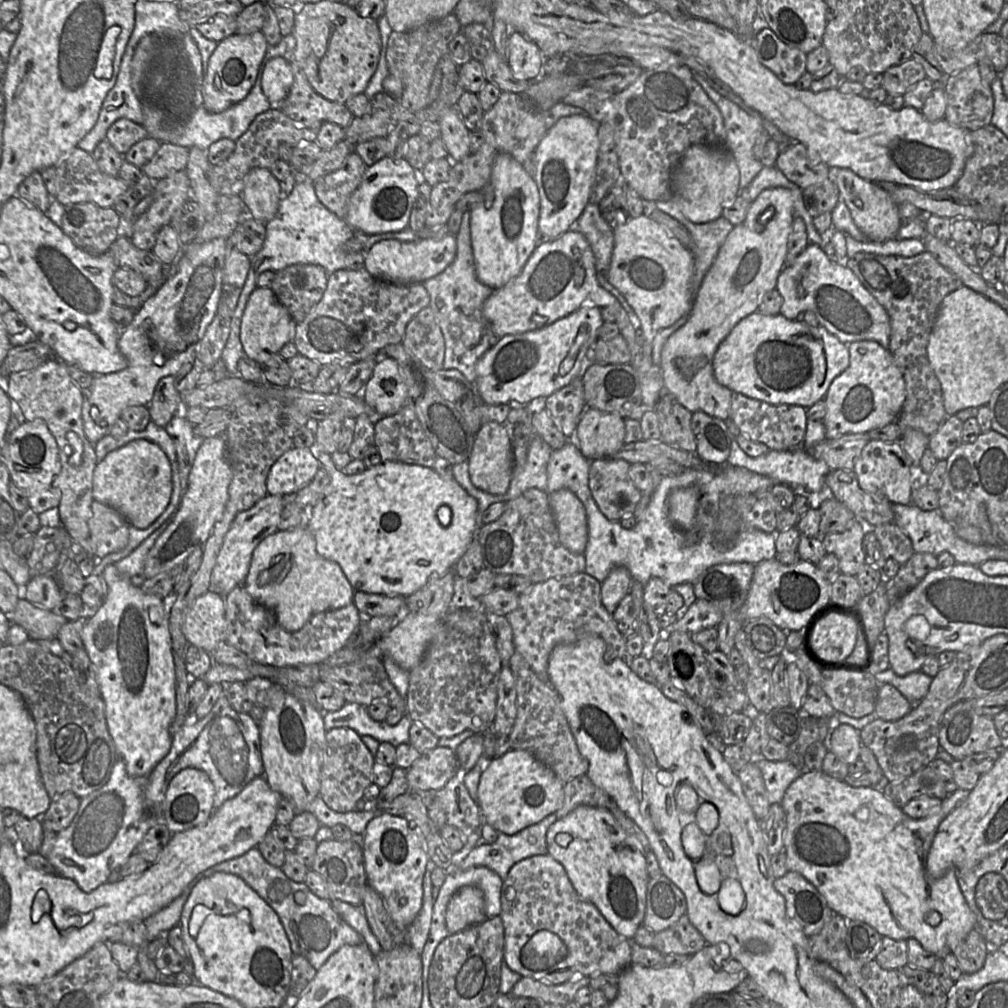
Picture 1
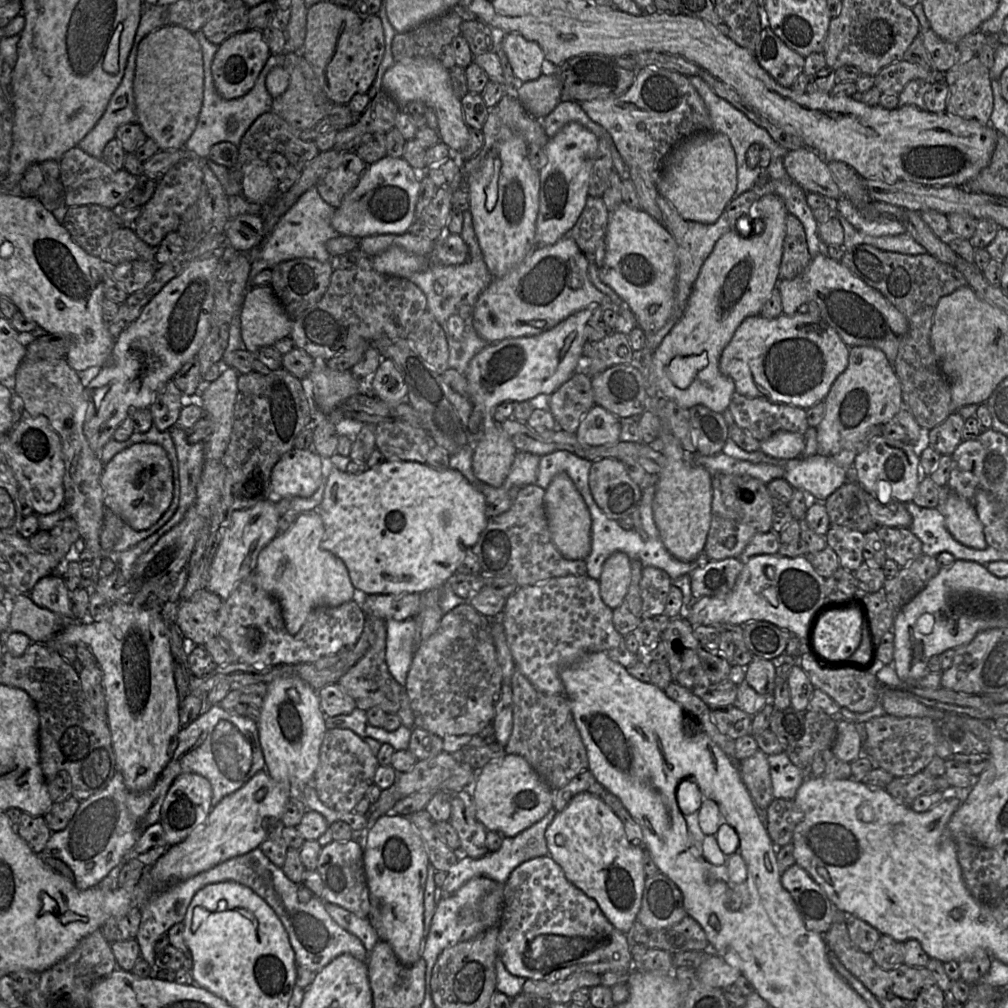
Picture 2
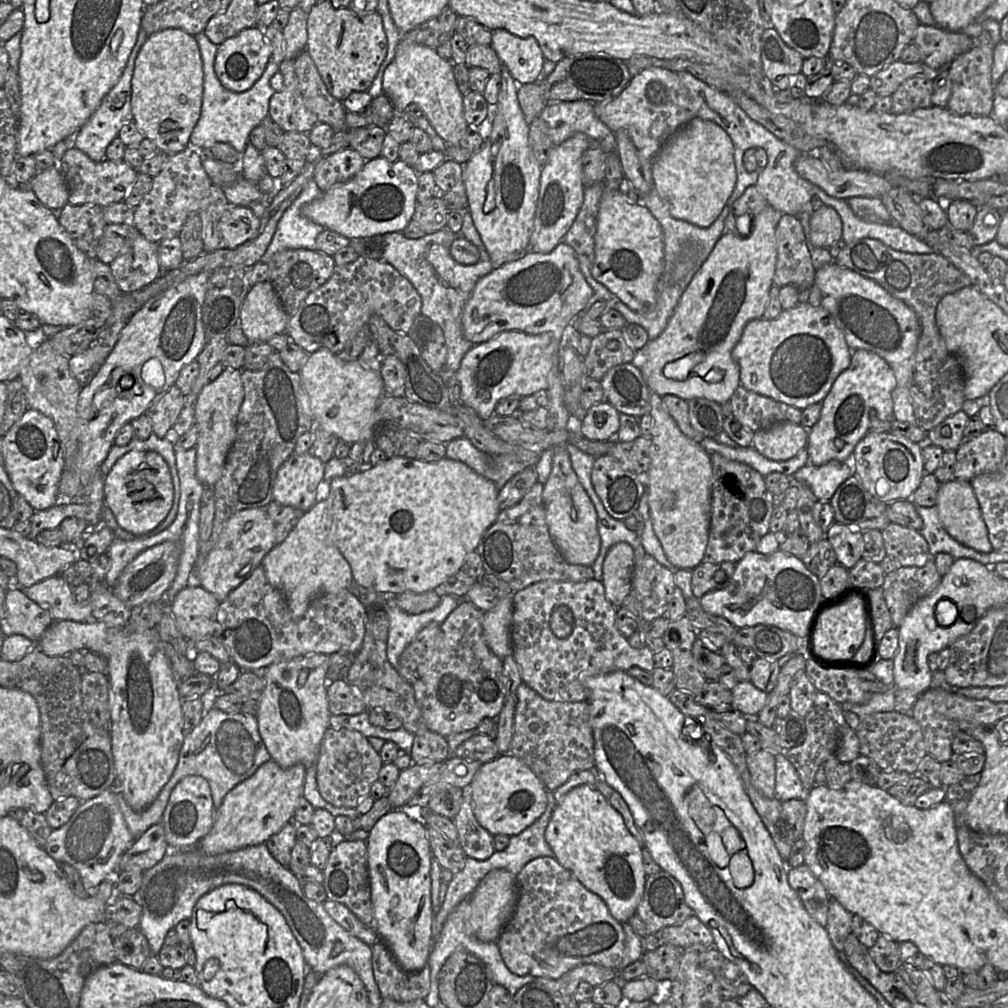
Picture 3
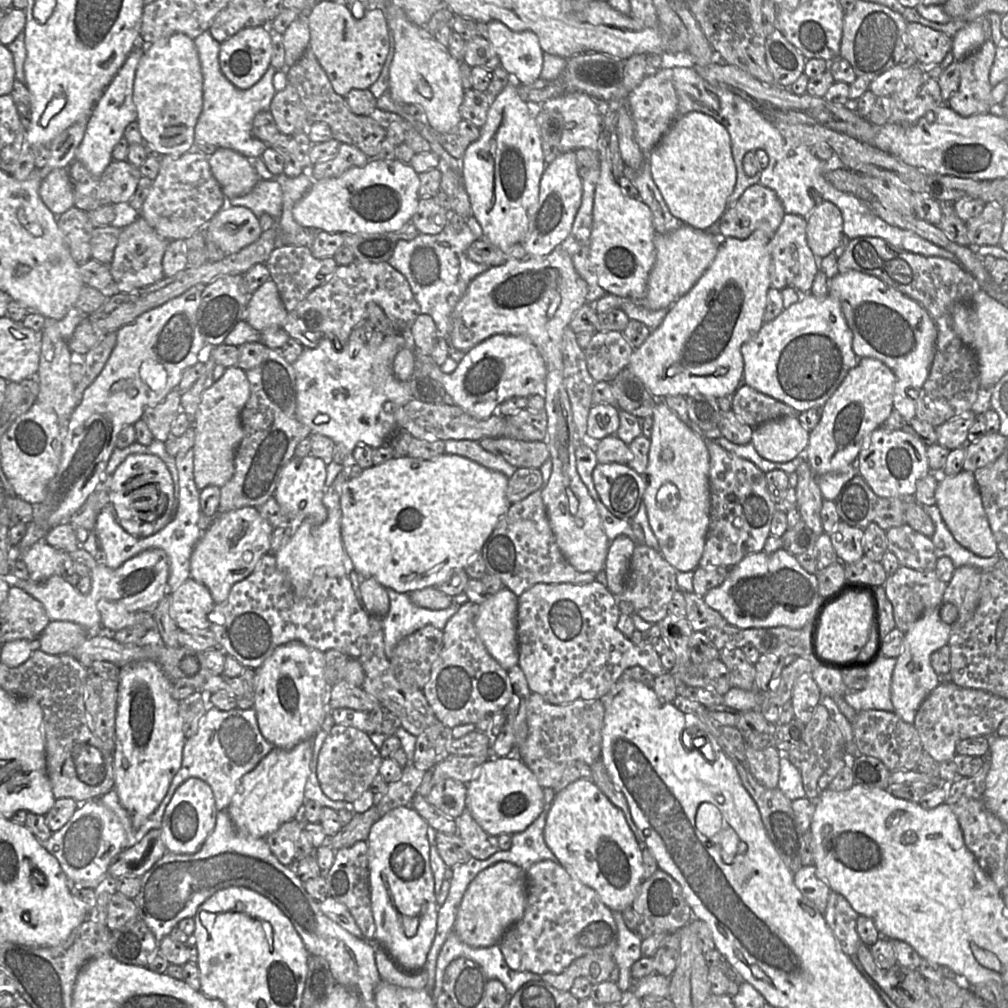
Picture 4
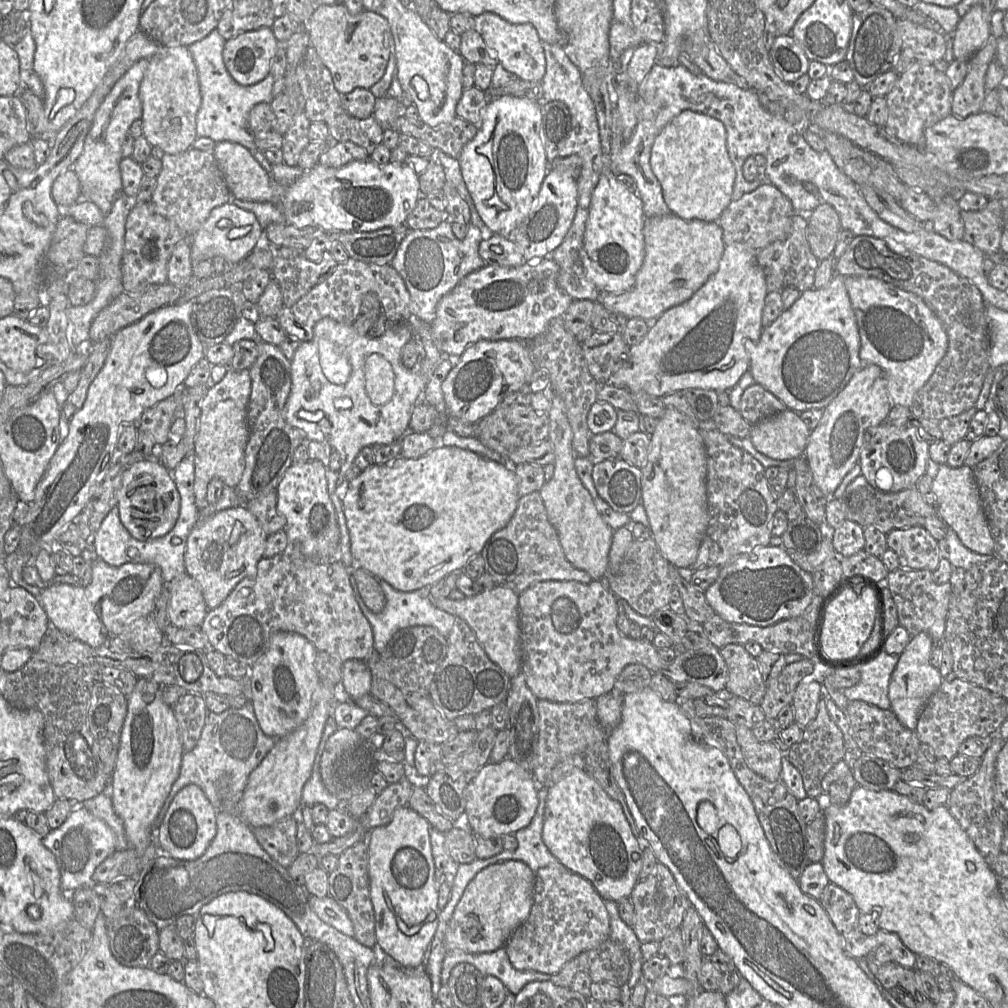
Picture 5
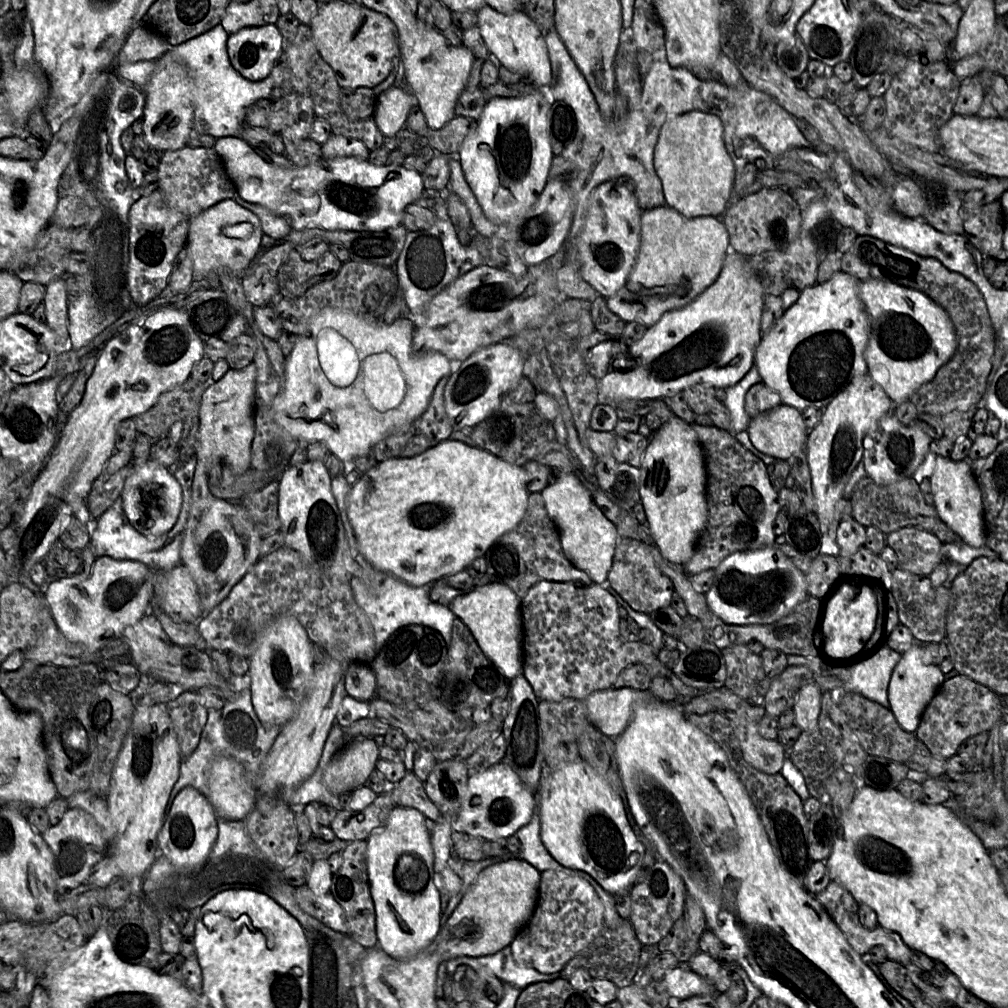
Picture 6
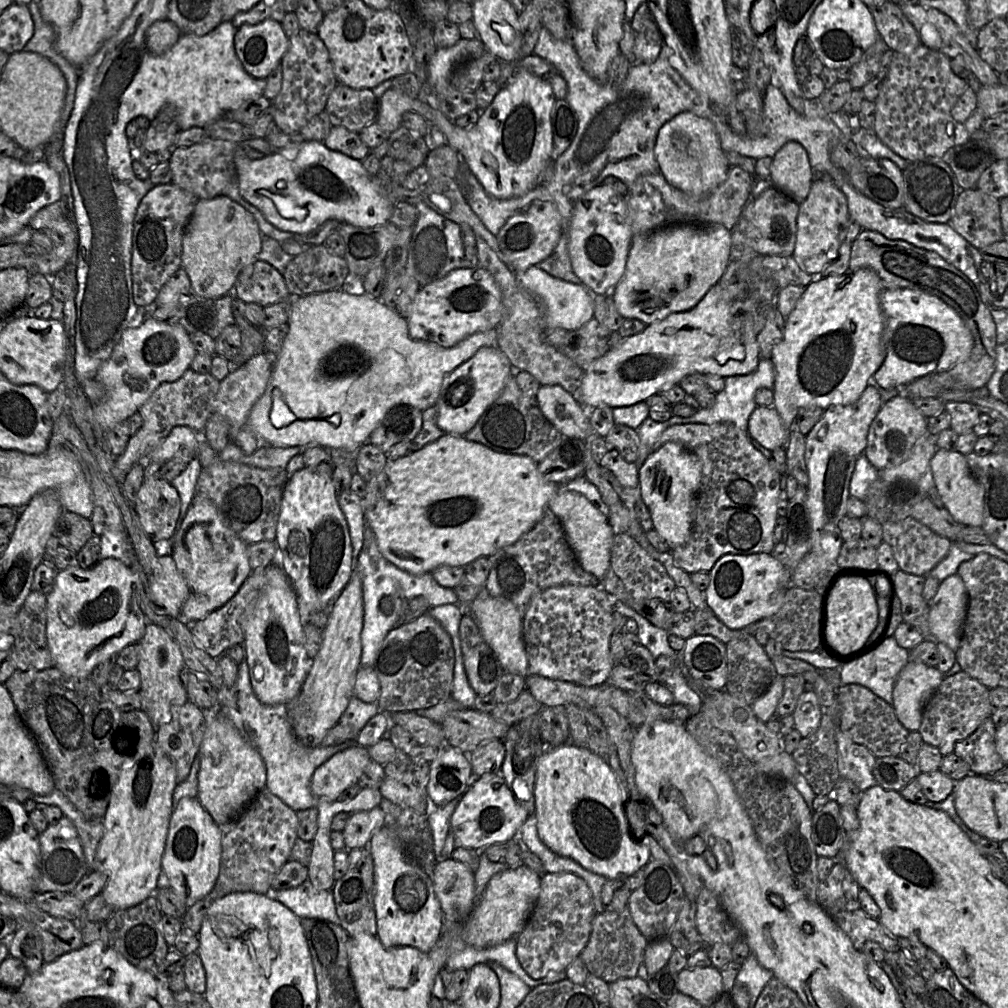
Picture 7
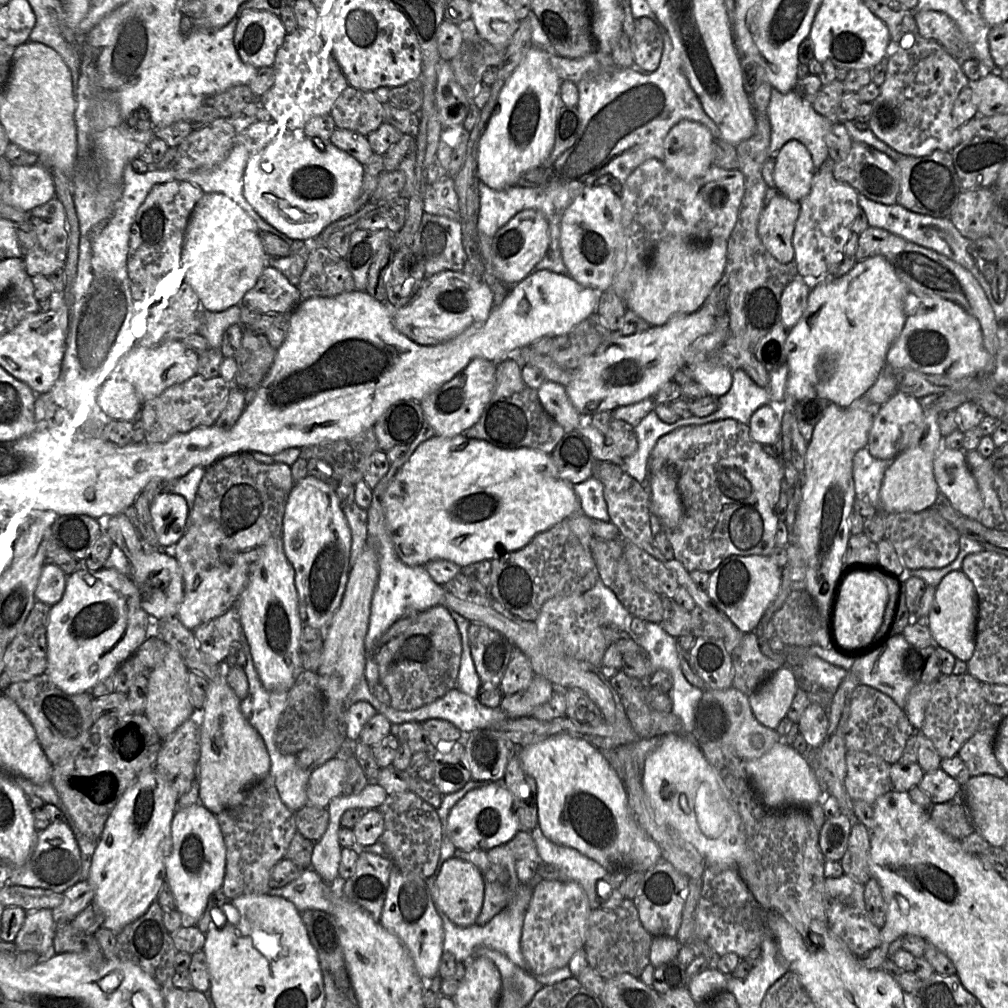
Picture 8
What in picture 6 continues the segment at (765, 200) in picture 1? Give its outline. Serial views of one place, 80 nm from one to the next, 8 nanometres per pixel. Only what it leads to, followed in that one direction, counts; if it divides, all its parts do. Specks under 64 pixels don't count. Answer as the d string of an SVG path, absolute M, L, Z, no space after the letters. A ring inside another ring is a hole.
M729 251L717 280L694 301L665 313L639 341L629 346L620 344L621 351L611 360L609 373L598 380L599 402L614 406L615 402L625 399L663 399L695 384L721 389L737 384L754 366L755 350L762 338L761 317L765 293L747 257Z

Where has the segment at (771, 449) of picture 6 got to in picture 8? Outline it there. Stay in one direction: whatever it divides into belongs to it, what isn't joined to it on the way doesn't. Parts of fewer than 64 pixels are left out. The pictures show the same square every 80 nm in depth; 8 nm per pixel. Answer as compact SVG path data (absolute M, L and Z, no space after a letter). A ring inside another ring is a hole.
M773 404L763 405L752 414L748 425L756 442L773 446L781 433L779 411Z

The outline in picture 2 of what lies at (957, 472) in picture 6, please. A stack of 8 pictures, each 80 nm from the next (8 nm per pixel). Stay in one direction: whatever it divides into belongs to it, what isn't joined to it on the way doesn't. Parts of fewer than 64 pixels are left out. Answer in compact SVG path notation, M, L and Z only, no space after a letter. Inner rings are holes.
M941 488L941 510L947 530L961 544L976 550L988 547L984 537L983 526L976 509L970 501L956 493Z

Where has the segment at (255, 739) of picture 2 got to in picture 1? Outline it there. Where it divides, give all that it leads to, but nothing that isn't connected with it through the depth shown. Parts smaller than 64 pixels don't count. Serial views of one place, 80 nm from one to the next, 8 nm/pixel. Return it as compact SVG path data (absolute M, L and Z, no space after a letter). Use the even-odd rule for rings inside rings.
M224 694L204 718L193 724L183 724L174 733L169 752L147 778L144 803L152 817L162 819L167 787L171 779L185 768L197 768L209 776L215 788L213 808L218 809L226 800L239 794L254 778L263 776L259 726L248 713L234 710Z

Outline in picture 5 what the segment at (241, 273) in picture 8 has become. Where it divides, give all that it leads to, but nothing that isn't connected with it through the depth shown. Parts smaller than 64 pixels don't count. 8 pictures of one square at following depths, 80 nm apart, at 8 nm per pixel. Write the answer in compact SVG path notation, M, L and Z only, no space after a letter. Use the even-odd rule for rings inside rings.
M232 202L215 207L202 227L188 239L191 260L212 260L223 257L233 264L238 264L251 254L262 237L262 228L255 215Z

